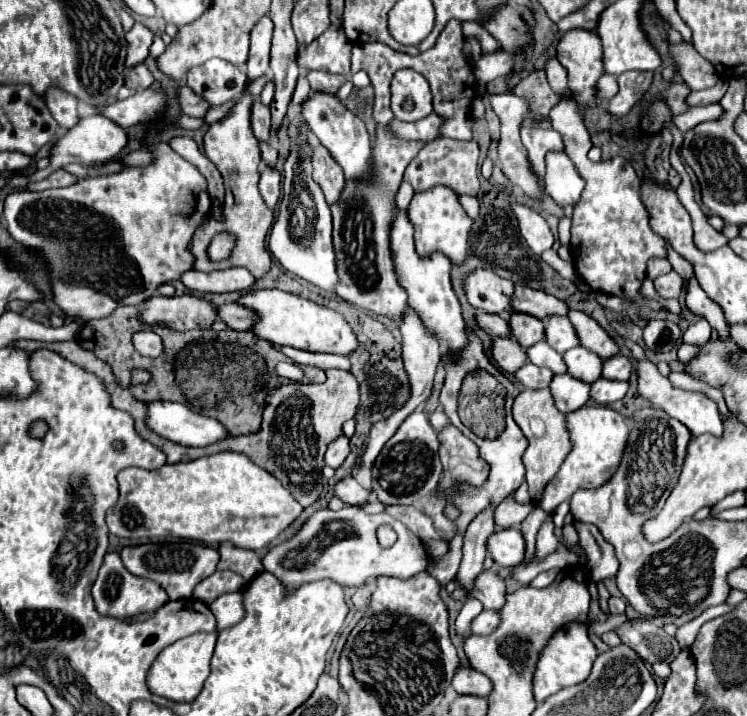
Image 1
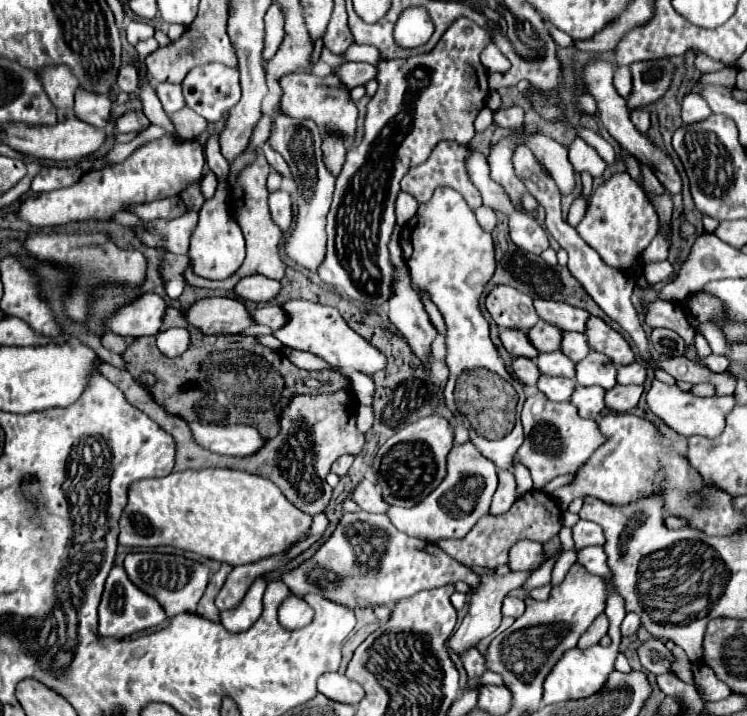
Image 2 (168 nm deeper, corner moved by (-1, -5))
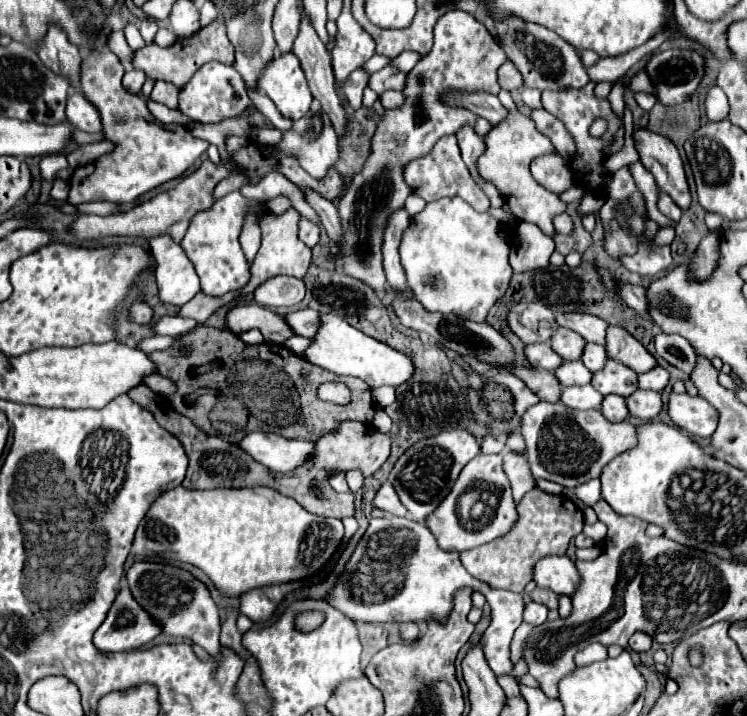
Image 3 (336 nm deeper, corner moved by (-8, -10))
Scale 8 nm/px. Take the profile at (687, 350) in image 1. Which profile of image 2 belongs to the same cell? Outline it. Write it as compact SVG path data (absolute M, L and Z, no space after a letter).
M711 354L704 358L699 357L699 359L706 364L707 368L716 373L726 371L730 364L729 359L716 354Z

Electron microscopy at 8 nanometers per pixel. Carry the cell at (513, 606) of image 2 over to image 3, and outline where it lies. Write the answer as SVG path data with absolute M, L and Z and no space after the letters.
M530 602L522 614L524 622L528 624L534 624L534 626L540 626L546 622L546 616L548 616L548 608L544 604L538 604L538 602Z

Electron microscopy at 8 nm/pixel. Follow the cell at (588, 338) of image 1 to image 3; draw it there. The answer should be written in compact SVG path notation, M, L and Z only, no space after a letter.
M610 326L608 328L608 340L606 340L606 350L612 360L618 360L632 368L638 374L644 374L656 366L656 358L624 328L620 326Z

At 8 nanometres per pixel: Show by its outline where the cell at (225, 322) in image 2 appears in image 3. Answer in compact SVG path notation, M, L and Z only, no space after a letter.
M238 304L234 306L228 316L226 316L226 326L232 332L246 332L250 328L258 328L264 336L266 342L272 344L282 344L284 340L288 340L290 336L294 336L292 328L288 328L288 322L284 320L284 316L258 306L258 304Z

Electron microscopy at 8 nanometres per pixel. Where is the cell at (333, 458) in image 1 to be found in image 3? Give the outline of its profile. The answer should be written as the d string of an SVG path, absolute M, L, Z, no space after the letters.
M360 470L346 472L346 480L348 480L348 486L350 486L352 492L358 492L362 488L362 484L364 484L364 476L362 476Z

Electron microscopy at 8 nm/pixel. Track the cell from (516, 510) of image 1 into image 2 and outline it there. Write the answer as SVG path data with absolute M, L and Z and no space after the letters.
M517 463L513 467L513 475L517 479L517 497L521 497L521 495L525 495L525 493L529 493L533 489L531 475L529 475L529 471L525 471L525 467L521 463Z

